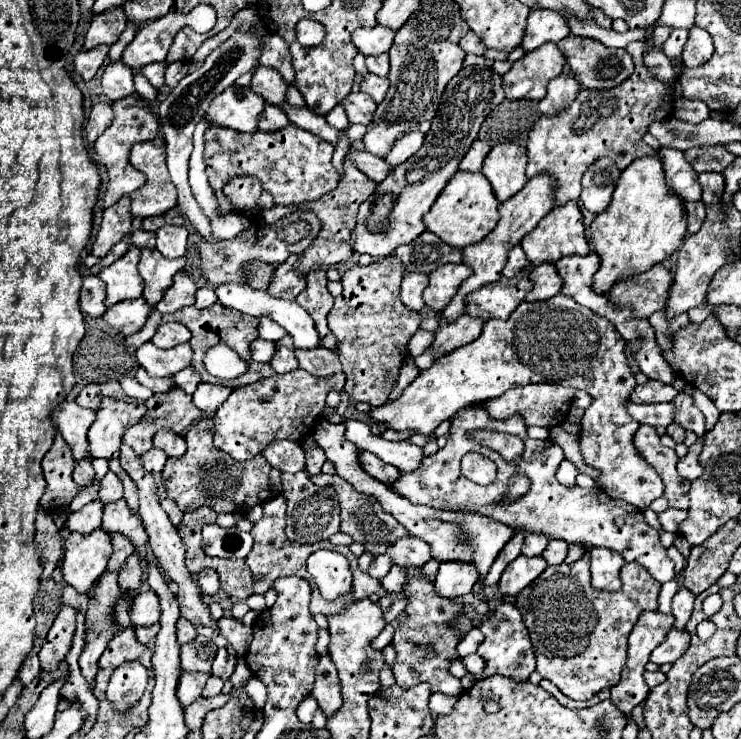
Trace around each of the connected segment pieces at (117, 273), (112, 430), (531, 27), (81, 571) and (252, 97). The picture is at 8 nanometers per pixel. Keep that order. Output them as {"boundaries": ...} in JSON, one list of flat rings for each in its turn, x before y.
{"boundaries":[[[130,248,122,258,112,262,108,268,100,270,100,278,106,282,106,306,114,306,122,300,134,300,142,296,144,280,136,270,140,260,140,250]],[[102,400,100,414,88,430,88,452,92,458,118,458,122,434,128,426,136,424,146,408,142,402,128,403,122,400]],[[532,10,522,40,524,50,536,50,546,42,560,42,570,34,566,20,556,10]],[[98,528,88,536,70,532,64,542,62,576,78,592,88,592,92,582,106,570,110,556,112,542,104,530]],[[234,84,212,100,206,118,212,126,216,124,238,132,256,132,264,106,266,100,252,88]]]}

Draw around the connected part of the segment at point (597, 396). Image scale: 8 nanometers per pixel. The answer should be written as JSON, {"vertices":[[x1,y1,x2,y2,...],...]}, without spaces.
{"vertices":[[556,294,544,302,522,302,508,320,488,320,476,342,440,356,404,388,400,398,372,408,368,416,396,432,428,436,460,408,502,396,512,384,556,384,558,378,568,378,566,386,582,388,592,396,592,404,582,416,578,440,584,462,602,472,596,484,608,496,644,510,652,500,662,496,664,484,632,446,638,422,624,412,624,404,636,380,630,372,624,346,626,342,612,322,564,294]]}

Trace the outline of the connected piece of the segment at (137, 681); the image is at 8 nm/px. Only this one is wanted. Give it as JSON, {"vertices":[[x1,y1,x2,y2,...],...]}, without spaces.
{"vertices":[[128,662,116,668,108,684,108,698,116,712,126,712,138,704,148,684,148,670,140,662]]}

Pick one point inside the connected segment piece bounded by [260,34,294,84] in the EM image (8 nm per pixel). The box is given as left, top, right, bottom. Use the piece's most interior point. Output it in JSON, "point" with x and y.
{"point":[275,54]}

